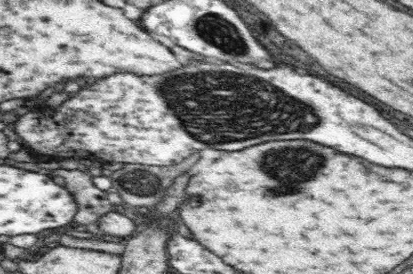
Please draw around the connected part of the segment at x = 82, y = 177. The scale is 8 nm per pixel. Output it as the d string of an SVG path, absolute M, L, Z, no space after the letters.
M53 167L52 178L62 176L66 180L66 189L77 202L78 211L73 219L73 226L96 223L100 217L111 211L111 204L106 200L106 193L93 184L90 171L80 171Z

